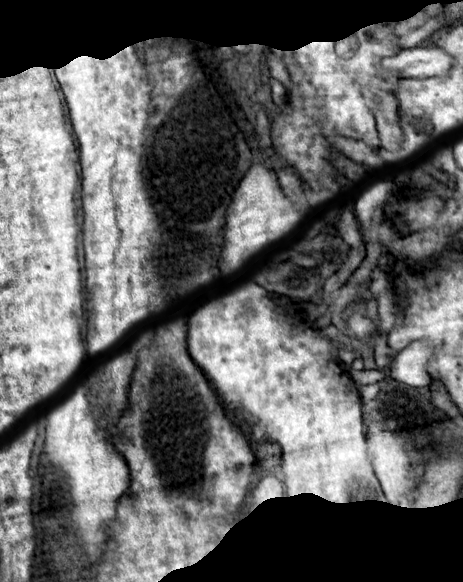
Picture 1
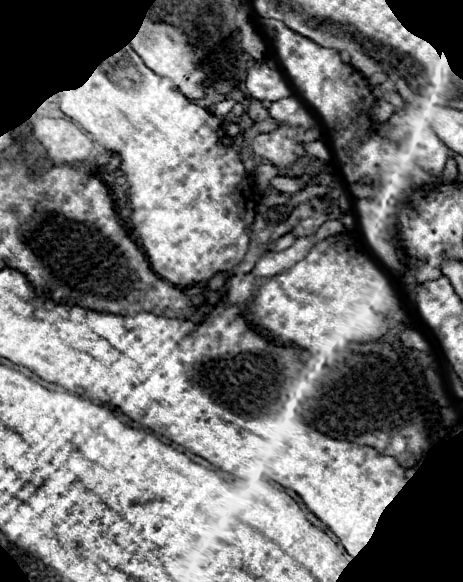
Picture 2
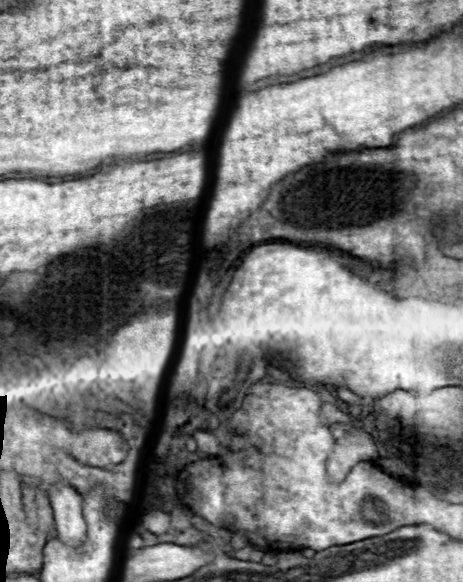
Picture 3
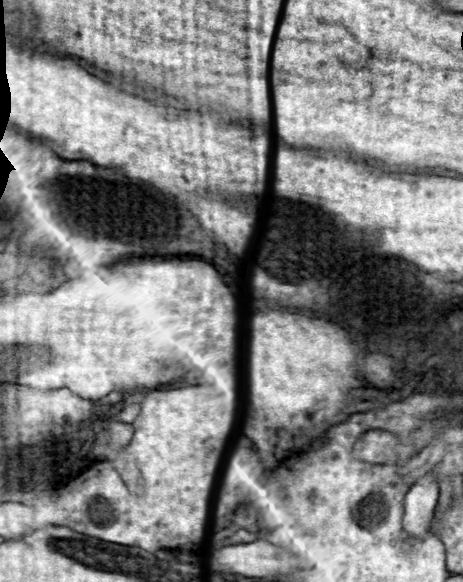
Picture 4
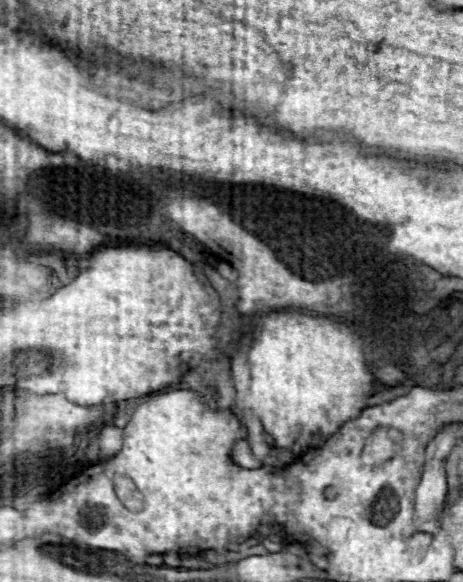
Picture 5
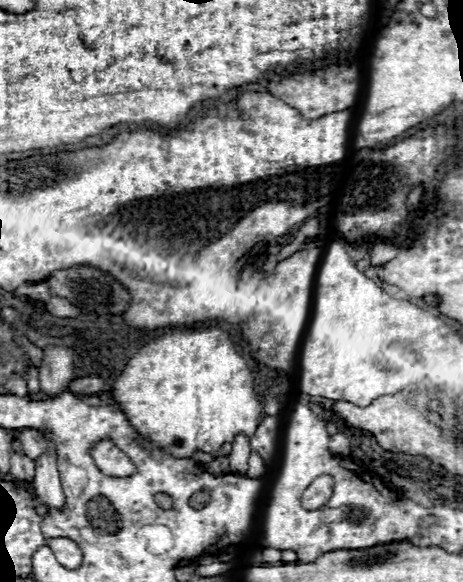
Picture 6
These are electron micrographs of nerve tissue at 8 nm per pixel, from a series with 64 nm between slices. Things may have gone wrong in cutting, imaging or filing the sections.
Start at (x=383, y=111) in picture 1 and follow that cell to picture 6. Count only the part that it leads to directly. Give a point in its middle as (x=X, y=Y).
(x=31, y=441)

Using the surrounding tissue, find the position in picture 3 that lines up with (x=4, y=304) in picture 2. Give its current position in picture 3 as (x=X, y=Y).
(x=361, y=116)

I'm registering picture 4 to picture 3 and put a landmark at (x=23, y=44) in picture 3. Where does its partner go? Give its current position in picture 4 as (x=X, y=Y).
(x=443, y=43)

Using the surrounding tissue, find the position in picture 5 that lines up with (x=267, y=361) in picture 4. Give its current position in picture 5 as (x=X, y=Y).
(x=289, y=358)

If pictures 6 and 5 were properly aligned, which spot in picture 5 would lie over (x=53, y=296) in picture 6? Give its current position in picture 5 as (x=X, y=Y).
(x=428, y=291)

